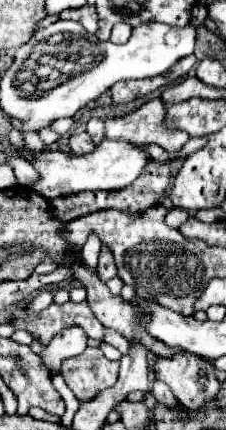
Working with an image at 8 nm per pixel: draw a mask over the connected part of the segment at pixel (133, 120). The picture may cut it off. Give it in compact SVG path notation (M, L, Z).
M159 98L147 100L143 106L125 116L105 118L107 138L123 138L135 144L153 142L165 148L169 154L177 154L189 136L181 130L167 130L161 126L165 116L165 104Z

